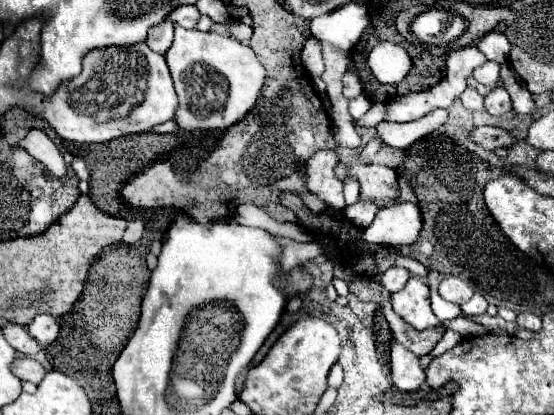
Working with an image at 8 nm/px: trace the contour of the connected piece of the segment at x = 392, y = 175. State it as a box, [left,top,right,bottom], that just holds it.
[336,162,400,208]

